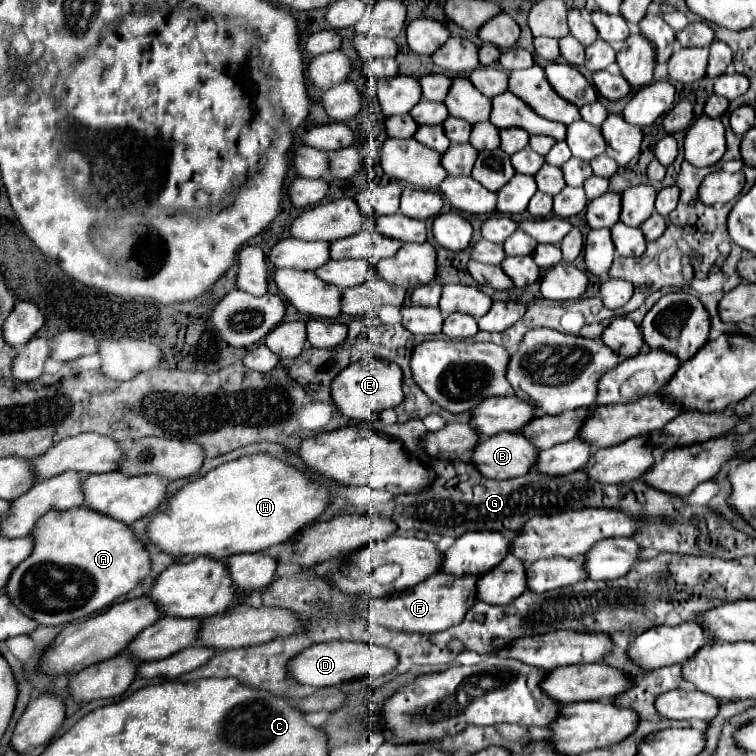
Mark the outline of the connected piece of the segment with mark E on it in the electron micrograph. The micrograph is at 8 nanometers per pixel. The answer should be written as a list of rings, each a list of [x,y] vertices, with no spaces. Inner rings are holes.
[[[384,360],[374,362],[354,362],[352,366],[344,368],[334,380],[332,380],[332,400],[342,416],[356,420],[356,422],[368,422],[372,420],[372,414],[382,412],[386,408],[396,408],[400,400],[404,398],[402,392],[402,370]]]

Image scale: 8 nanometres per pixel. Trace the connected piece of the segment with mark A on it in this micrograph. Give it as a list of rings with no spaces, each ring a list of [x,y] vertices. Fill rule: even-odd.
[[[78,506],[64,512],[50,510],[46,512],[36,526],[32,528],[30,536],[34,538],[32,554],[20,562],[6,582],[6,594],[24,612],[28,618],[36,620],[40,626],[60,626],[72,620],[80,620],[92,616],[94,612],[106,608],[116,598],[128,594],[146,574],[150,568],[150,556],[144,546],[134,538],[130,528],[110,516],[92,512],[90,508]]]

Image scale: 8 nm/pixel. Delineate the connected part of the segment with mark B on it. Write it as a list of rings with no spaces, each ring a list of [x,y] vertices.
[[[500,432],[476,444],[468,462],[486,478],[508,480],[528,474],[532,460],[536,460],[536,448],[532,448],[524,436]]]

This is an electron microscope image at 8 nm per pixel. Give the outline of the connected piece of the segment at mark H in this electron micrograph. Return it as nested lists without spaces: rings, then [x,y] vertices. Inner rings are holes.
[[[270,454],[244,456],[226,462],[206,476],[184,484],[174,496],[168,498],[166,506],[158,510],[148,522],[148,540],[156,544],[162,552],[182,558],[182,556],[210,556],[216,560],[226,560],[232,554],[260,552],[274,544],[288,542],[304,526],[312,524],[328,506],[328,492],[324,486],[308,480],[296,468],[280,462]]]

